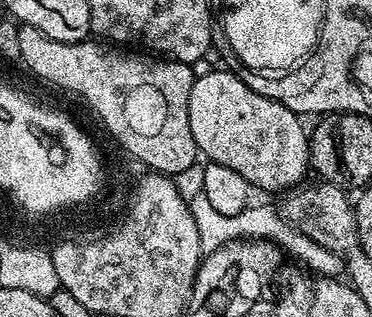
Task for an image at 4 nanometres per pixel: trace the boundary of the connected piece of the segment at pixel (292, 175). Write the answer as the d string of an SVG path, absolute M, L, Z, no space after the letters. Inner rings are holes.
M215 67L211 74L203 75L196 78L191 84L189 91L189 131L193 131L193 139L195 145L198 147L200 154L206 158L208 162L216 165L224 165L230 167L232 171L237 171L237 175L241 175L252 187L259 189L283 189L282 191L290 191L304 180L302 179L306 173L309 173L309 151L307 150L307 143L309 140L308 130L303 130L300 114L289 111L289 107L285 107L281 103L277 103L273 99L269 99L265 95L257 95L257 91L253 91L247 84L239 78L238 72L226 73L221 67Z

